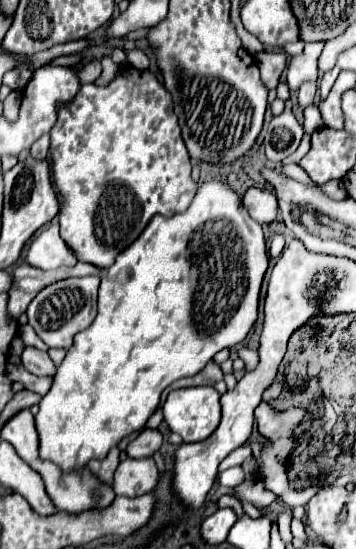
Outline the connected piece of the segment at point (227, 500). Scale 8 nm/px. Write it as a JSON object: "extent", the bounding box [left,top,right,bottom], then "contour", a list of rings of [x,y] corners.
{"extent":[217,495,244,519],"contour":[[[223,495],[217,501],[217,505],[220,508],[223,508],[223,507],[232,507],[232,508],[234,508],[236,511],[238,511],[238,512],[236,512],[236,515],[238,516],[238,519],[241,518],[241,516],[244,514],[242,504],[239,502],[238,499],[236,499],[232,495]]]}

